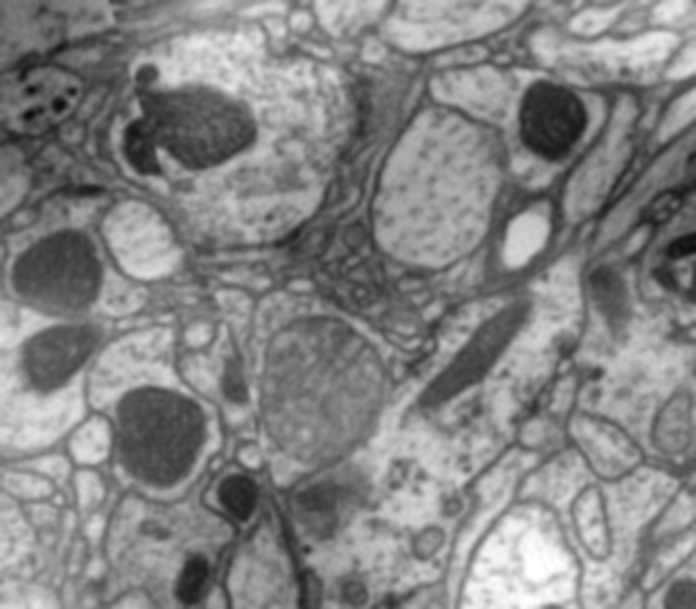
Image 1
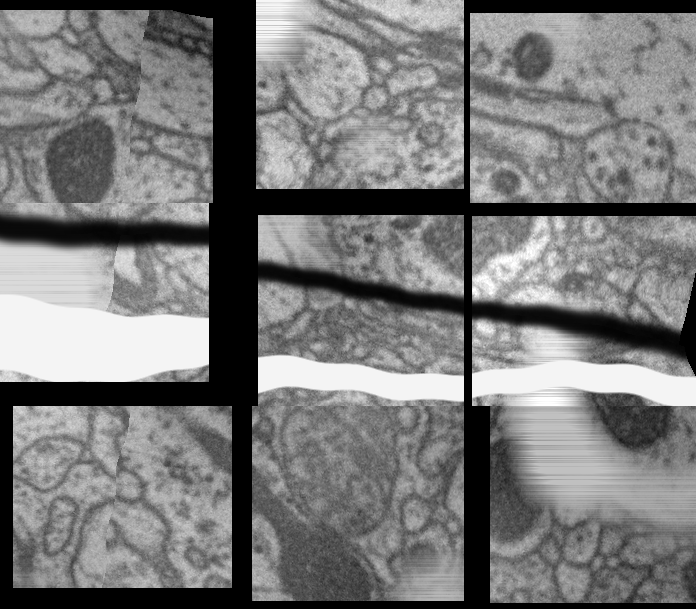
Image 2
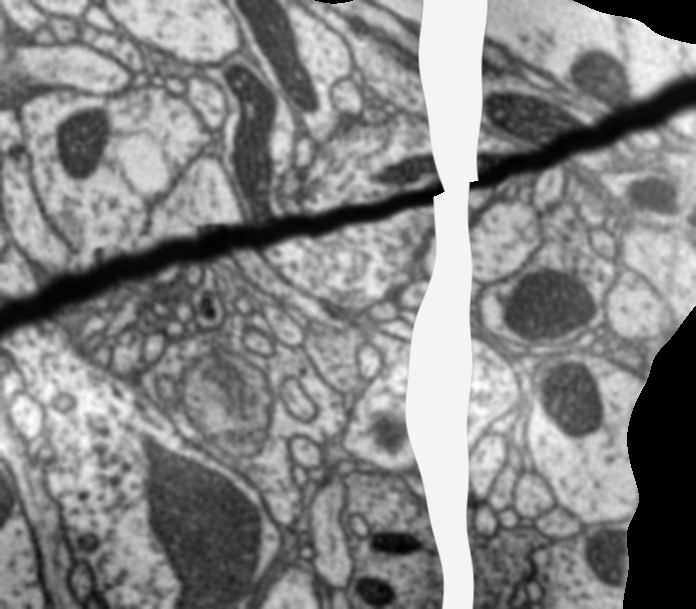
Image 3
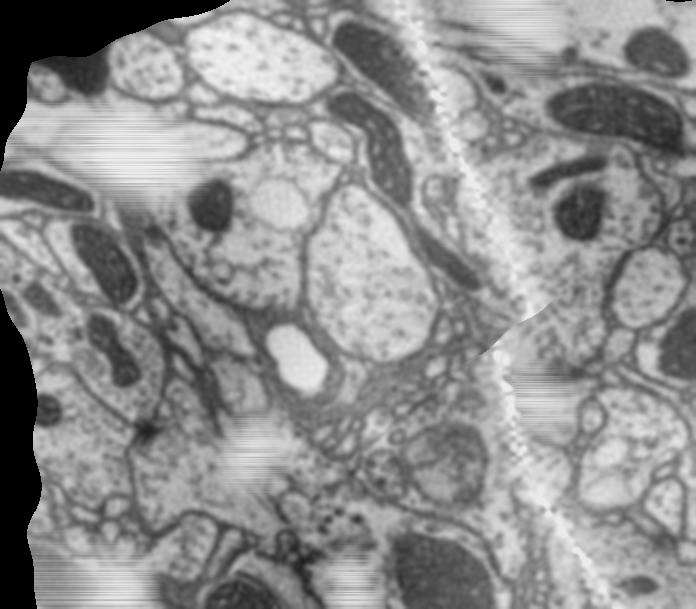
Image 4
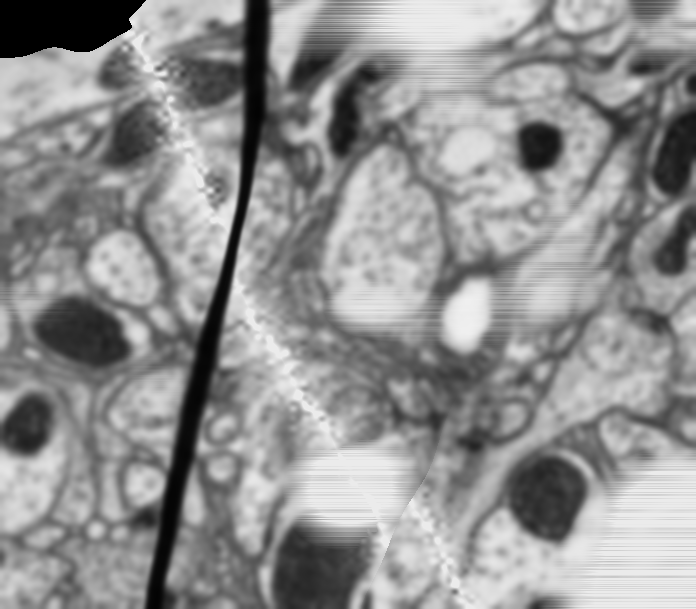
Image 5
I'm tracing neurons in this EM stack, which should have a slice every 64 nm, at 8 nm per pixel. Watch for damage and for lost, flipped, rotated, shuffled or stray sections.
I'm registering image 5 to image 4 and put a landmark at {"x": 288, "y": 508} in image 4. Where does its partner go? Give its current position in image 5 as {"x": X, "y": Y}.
{"x": 523, "y": 416}

